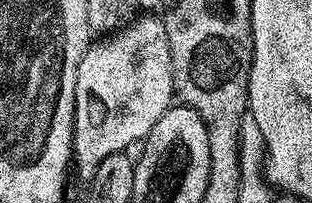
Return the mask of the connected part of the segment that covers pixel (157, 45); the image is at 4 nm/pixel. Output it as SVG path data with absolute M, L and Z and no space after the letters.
M141 16L93 41L77 67L72 166L82 182L94 176L100 162L109 154L125 151L132 141L144 140L173 103L171 50L168 49L165 21L161 17Z

